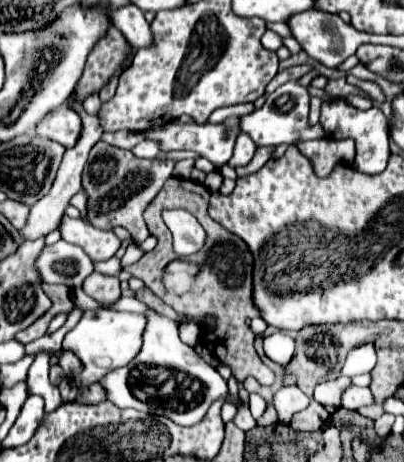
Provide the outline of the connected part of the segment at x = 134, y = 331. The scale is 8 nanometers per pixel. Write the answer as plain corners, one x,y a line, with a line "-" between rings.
109,309
85,311
79,323
63,339
63,349
73,351
83,363
83,373
75,381
81,387
87,387
97,379
101,379
101,375
107,375
109,371
129,363
141,349
143,329
145,329
145,317
137,313
117,313

